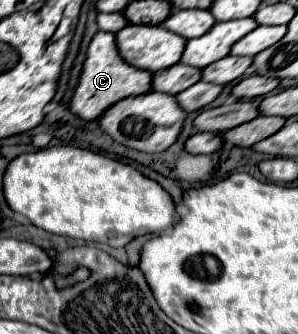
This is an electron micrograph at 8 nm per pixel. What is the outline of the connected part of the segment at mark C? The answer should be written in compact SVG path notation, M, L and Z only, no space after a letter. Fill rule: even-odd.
M96 32L96 36L90 42L88 56L84 60L84 70L80 76L80 84L76 88L76 94L72 98L72 112L78 114L82 120L98 120L108 108L112 108L116 102L130 98L130 96L140 96L148 94L152 90L152 72L140 70L136 66L130 66L124 62L116 48L116 38L110 32Z

